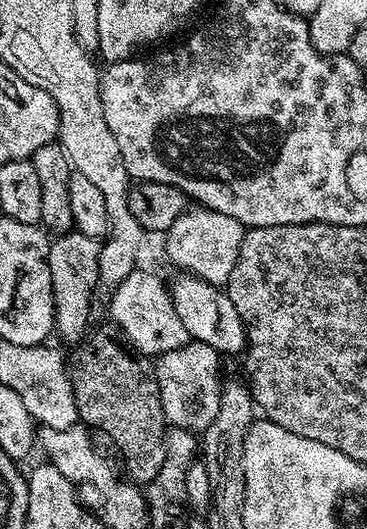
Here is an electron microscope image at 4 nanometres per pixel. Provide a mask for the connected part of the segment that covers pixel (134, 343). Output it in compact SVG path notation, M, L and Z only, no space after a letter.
M140 272L126 275L126 279L122 279L122 283L111 290L112 302L108 305L108 313L113 323L124 332L123 340L137 354L145 353L149 359L155 359L166 351L174 351L189 344L190 338L178 319L169 286L148 273Z

